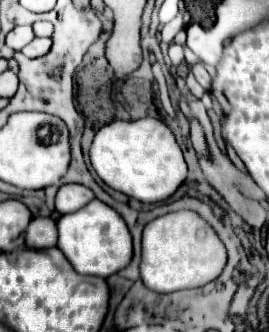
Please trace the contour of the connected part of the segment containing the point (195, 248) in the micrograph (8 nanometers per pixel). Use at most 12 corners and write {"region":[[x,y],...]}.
{"region":[[196,211],[144,227],[148,289],[202,287],[228,253]]}

